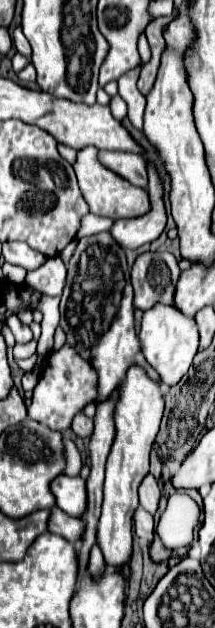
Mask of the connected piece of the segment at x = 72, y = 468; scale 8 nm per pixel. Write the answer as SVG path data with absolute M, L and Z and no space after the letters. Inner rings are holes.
M67 439L67 441L63 441L63 449L65 449L65 457L67 457L67 469L63 471L63 475L69 475L69 477L75 477L75 475L79 475L79 471L81 471L81 457L79 457L79 451L77 451L77 447L75 447L75 443L71 441L71 439Z

